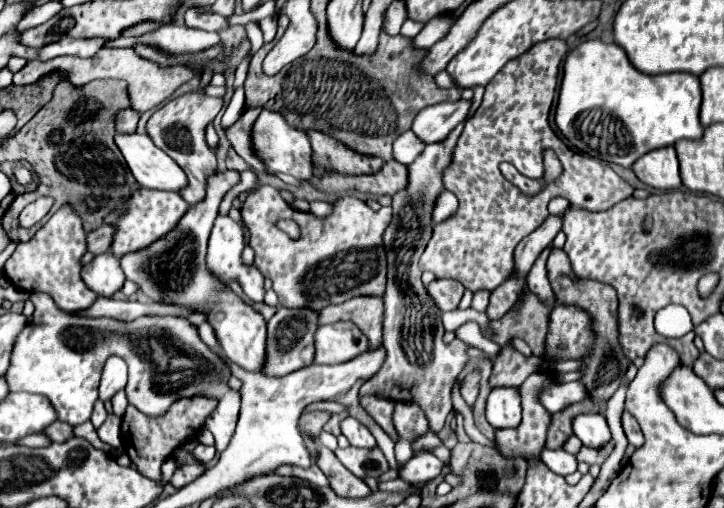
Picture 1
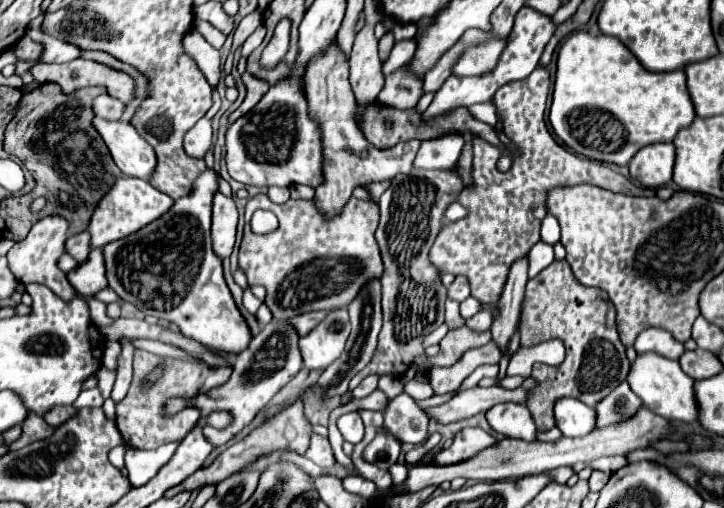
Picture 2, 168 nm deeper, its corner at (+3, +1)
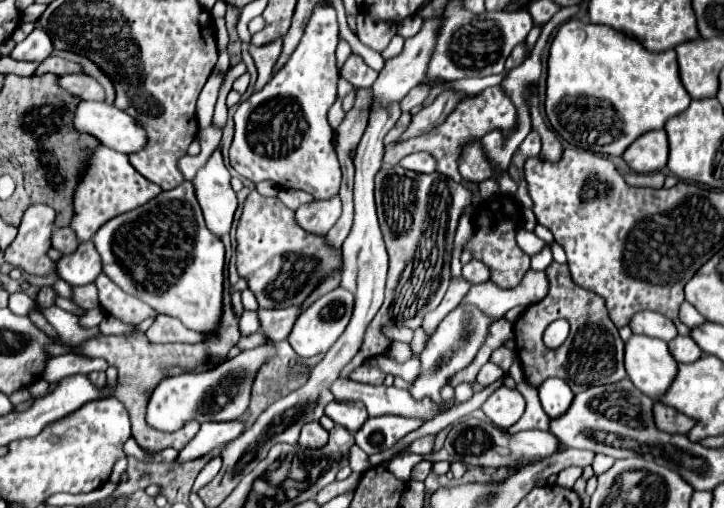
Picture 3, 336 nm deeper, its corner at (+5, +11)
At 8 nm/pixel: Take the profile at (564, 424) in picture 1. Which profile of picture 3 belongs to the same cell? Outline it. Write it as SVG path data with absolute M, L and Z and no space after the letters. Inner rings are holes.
M551 263L547 269L549 293L541 301L529 305L515 321L515 347L521 357L521 367L525 373L525 383L531 387L539 387L549 377L559 377L573 387L573 393L581 393L589 385L607 385L621 381L627 373L623 369L623 341L619 337L617 327L611 323L607 315L605 301L579 285L573 283L569 267L561 263ZM555 319L567 319L571 323L571 333L567 341L559 349L547 349L541 341L543 331Z

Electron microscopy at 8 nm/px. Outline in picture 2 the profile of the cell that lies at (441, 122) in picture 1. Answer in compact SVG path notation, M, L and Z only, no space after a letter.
M445 135L435 141L423 141L421 149L413 161L417 169L437 169L449 171L455 167L461 151L463 151L463 137L461 135Z

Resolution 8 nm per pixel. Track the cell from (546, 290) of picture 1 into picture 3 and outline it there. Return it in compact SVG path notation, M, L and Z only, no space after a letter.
M519 229L517 231L517 243L519 247L527 253L527 255L535 255L539 253L543 247L547 247L547 243L543 239L539 239L533 231L527 231L527 229Z

